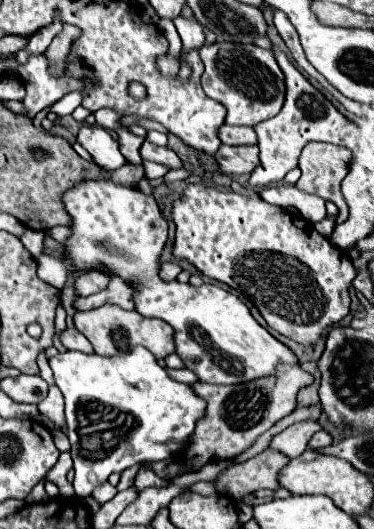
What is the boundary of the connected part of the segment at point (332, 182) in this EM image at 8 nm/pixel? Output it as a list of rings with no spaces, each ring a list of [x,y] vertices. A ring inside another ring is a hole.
[[[310,142],[302,154],[300,154],[300,170],[302,170],[302,176],[300,180],[296,182],[296,186],[300,190],[306,190],[310,194],[318,194],[322,196],[324,200],[330,200],[338,207],[338,215],[336,217],[336,224],[342,224],[348,220],[348,206],[344,202],[344,196],[341,192],[341,182],[344,180],[344,176],[348,174],[348,166],[352,162],[352,152],[348,148],[340,148],[340,146],[334,146],[334,144],[324,144],[324,142]]]

